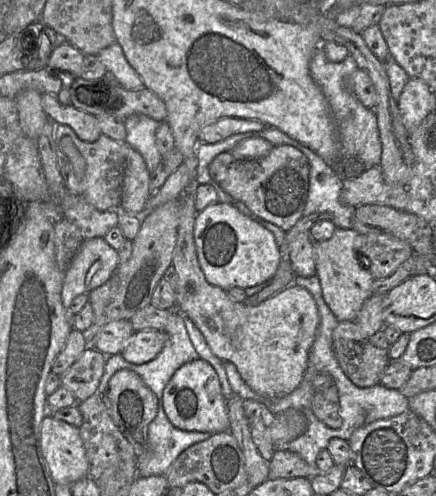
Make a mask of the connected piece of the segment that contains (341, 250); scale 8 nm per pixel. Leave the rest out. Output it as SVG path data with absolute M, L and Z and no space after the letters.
M337 228L329 240L314 242L316 275L320 281L324 301L338 322L355 321L365 302L372 296L375 279L359 261L359 237L360 234L352 228Z

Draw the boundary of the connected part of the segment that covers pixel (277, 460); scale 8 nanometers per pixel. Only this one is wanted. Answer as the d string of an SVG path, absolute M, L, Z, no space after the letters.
M277 449L269 461L268 479L311 479L316 467L310 466L300 455L286 449Z

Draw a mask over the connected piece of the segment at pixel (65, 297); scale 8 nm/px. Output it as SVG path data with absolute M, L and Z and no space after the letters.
M104 238L84 240L64 272L61 291L63 306L69 310L76 296L89 294L102 286L118 266L118 251L113 249Z

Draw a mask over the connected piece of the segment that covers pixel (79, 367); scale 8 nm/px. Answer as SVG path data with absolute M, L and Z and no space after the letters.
M88 346L60 377L61 385L81 402L98 393L98 386L104 372L106 355L93 346Z

